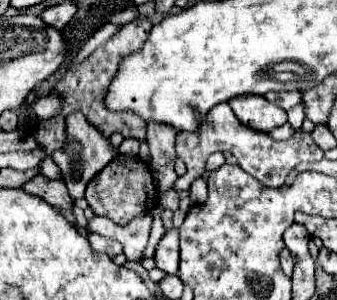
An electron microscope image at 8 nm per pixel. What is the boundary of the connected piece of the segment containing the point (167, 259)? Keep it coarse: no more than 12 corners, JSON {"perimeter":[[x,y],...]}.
{"perimeter":[[171,228],[155,250],[157,268],[177,274],[179,230]]}

